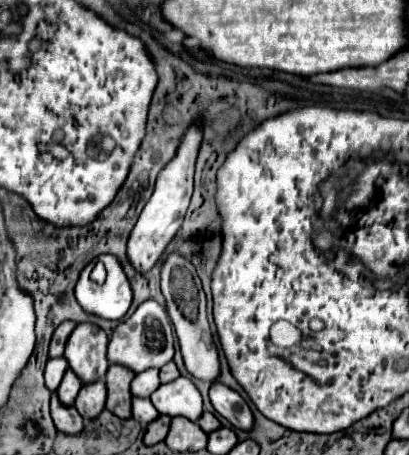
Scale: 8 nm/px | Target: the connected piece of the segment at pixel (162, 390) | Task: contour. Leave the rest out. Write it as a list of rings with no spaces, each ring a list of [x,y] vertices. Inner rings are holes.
[[[178,377],[172,383],[160,385],[150,395],[150,401],[162,415],[180,415],[190,421],[198,421],[198,417],[202,415],[202,397],[194,383],[186,377]]]

